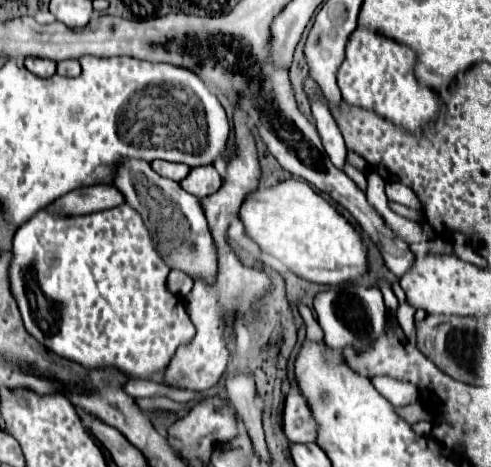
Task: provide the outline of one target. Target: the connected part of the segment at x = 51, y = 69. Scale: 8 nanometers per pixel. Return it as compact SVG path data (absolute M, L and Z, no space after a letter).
M26 58L24 66L34 74L42 78L50 78L56 74L56 64L52 60L38 60L38 58Z

